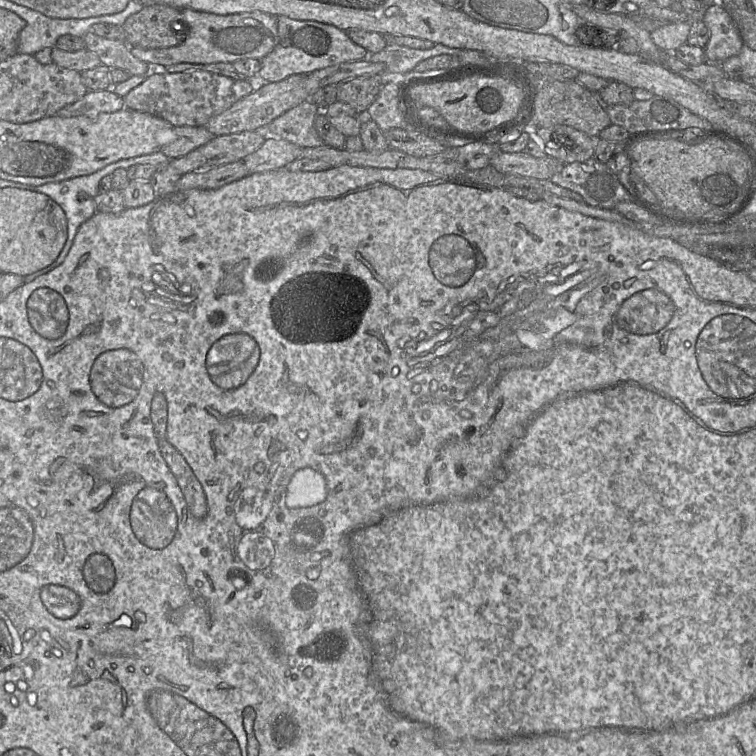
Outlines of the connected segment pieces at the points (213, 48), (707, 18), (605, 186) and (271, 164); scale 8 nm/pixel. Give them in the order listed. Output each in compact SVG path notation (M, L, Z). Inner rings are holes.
M191 8L180 10L185 22L177 25L179 35L185 30L185 40L182 44L157 49L130 47L131 53L151 67L166 67L178 63L233 63L248 58L262 60L277 43L278 22L274 15L259 11L218 15Z
M713 4L703 17L710 39L706 45L705 55L707 62L721 63L724 60L740 53L744 43L732 17L724 8Z
M593 157L582 162L564 164L563 169L550 180L578 193L589 205L597 208L614 209L618 203L630 201L606 163Z
M267 136L264 143L243 161L248 173L261 173L284 168L301 157L300 146L274 136Z

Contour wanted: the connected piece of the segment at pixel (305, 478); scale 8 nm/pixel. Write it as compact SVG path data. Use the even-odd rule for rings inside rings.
M305 467L294 473L286 492L286 503L290 508L310 507L323 502L327 497L324 476Z

